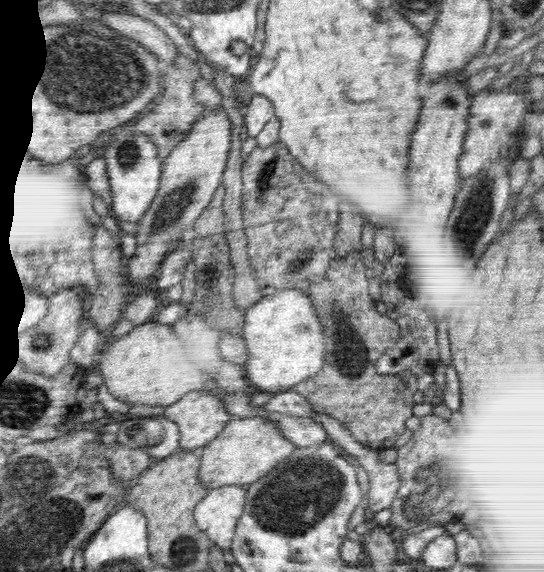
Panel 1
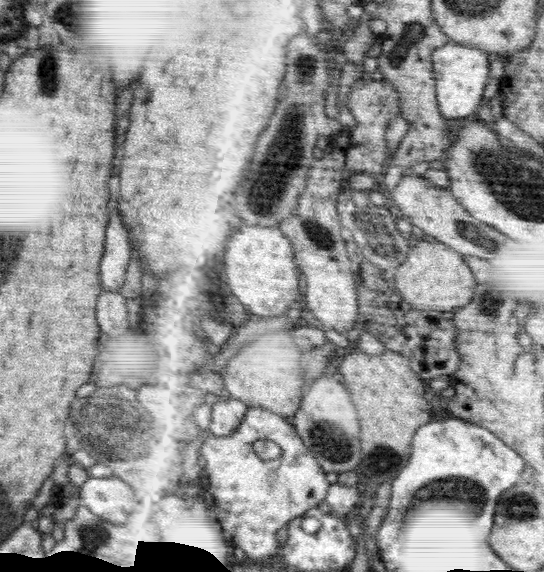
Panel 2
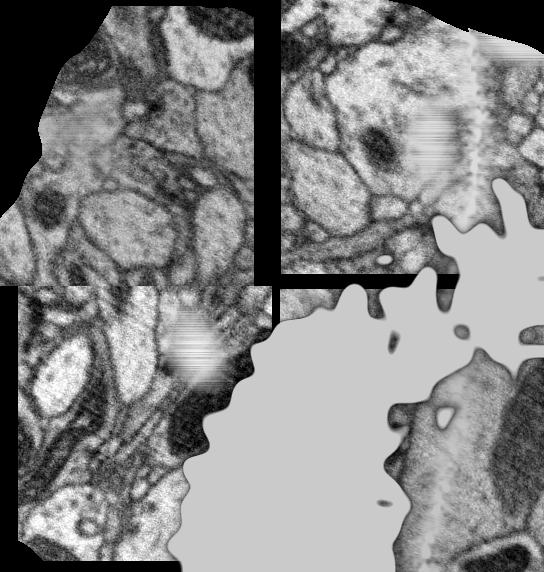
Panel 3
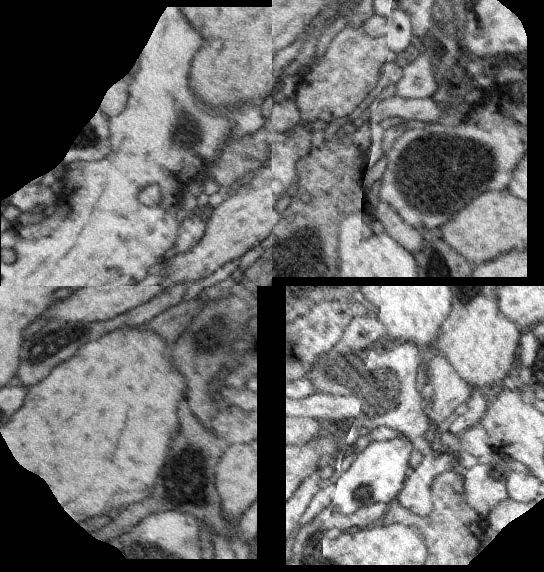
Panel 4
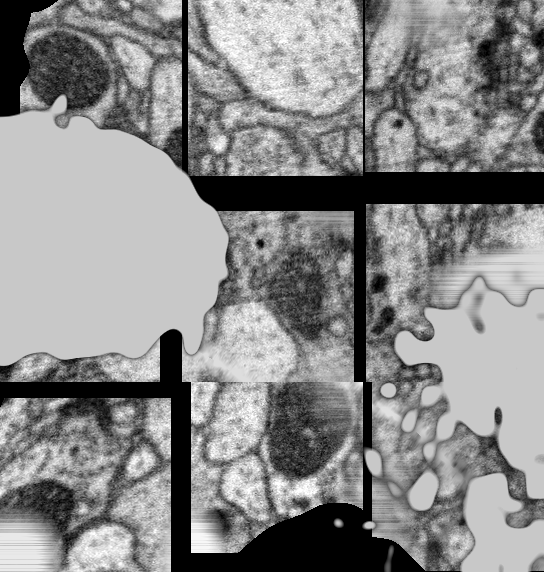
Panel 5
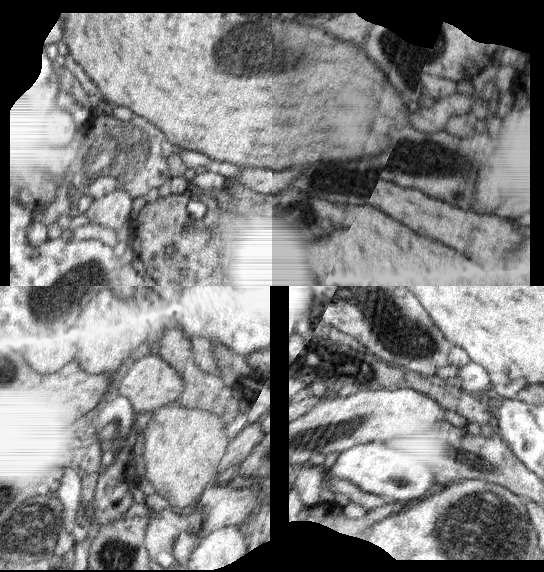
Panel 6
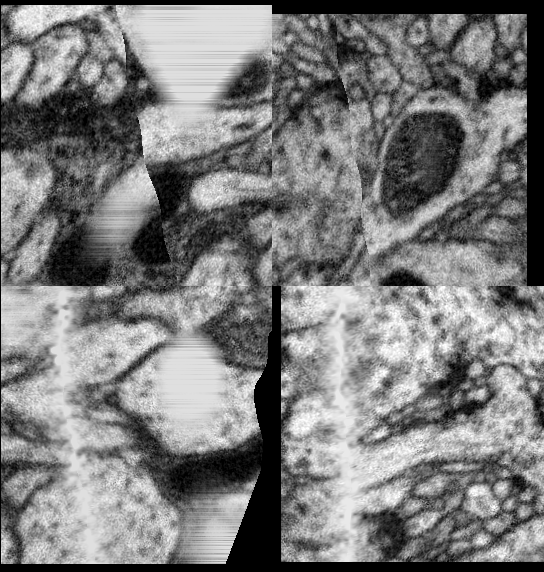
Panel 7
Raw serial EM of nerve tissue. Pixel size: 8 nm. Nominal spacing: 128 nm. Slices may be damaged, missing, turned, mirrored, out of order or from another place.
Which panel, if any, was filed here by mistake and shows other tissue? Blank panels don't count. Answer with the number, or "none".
7

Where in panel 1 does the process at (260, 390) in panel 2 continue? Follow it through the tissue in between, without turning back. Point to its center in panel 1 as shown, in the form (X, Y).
(243, 452)

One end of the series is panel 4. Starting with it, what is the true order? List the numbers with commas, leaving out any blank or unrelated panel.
4, 5, 1, 6, 3, 2

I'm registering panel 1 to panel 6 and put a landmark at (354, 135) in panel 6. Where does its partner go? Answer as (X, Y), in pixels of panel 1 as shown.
(501, 245)

